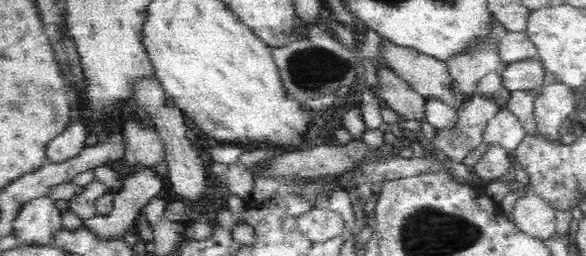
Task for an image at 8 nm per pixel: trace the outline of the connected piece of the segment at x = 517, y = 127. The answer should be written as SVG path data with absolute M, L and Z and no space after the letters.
M507 108L500 110L492 120L488 120L482 133L482 142L476 151L482 154L488 150L488 146L499 144L508 154L516 154L518 145L526 136L526 131L520 119Z

